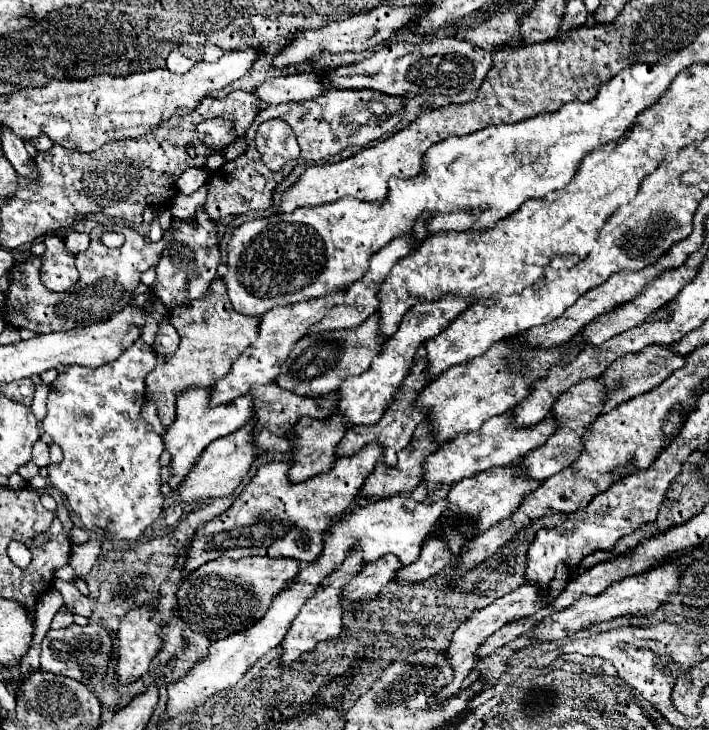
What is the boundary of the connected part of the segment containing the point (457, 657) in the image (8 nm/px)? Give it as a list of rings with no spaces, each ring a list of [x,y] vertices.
[[[562,568],[562,570],[556,574],[556,578],[552,580],[552,584],[550,584],[550,594],[548,594],[548,598],[542,598],[542,596],[538,594],[538,588],[536,588],[536,586],[532,586],[532,584],[522,584],[522,586],[516,588],[514,592],[510,592],[510,594],[506,594],[506,596],[502,596],[502,598],[496,598],[490,606],[480,608],[480,610],[474,610],[474,612],[468,616],[468,620],[466,620],[464,624],[460,624],[458,630],[454,630],[452,640],[450,640],[450,646],[448,646],[448,650],[444,652],[446,662],[448,662],[448,664],[452,666],[452,670],[454,670],[454,680],[452,680],[448,686],[440,688],[440,692],[436,692],[434,704],[436,704],[436,700],[446,700],[448,696],[456,696],[456,692],[462,690],[466,676],[468,676],[468,674],[472,672],[472,668],[474,668],[476,648],[478,648],[490,634],[494,634],[498,628],[502,628],[502,626],[508,624],[508,622],[514,622],[514,620],[518,620],[518,618],[532,616],[532,614],[536,614],[538,608],[548,606],[548,604],[564,590],[566,580],[568,580],[568,572]]]

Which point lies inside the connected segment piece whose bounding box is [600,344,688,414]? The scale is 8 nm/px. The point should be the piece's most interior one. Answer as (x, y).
(637, 373)

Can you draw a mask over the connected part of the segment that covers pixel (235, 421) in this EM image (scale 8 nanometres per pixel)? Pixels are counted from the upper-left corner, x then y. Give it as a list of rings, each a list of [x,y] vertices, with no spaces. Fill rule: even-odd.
[[[190,388],[186,392],[182,392],[176,400],[176,418],[172,422],[172,426],[168,426],[162,434],[164,440],[164,448],[170,452],[170,464],[168,470],[172,476],[186,476],[190,472],[190,468],[196,464],[200,452],[214,442],[216,438],[228,436],[232,432],[236,432],[238,428],[242,428],[250,416],[252,416],[252,398],[240,396],[236,398],[232,404],[224,404],[224,406],[208,406],[208,396],[210,396],[210,388]]]

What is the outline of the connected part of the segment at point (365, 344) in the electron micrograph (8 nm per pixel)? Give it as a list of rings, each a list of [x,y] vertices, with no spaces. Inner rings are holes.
[[[372,314],[364,324],[350,330],[332,330],[322,334],[304,336],[292,348],[288,360],[282,364],[280,376],[274,380],[276,386],[290,390],[308,398],[322,398],[340,386],[342,380],[354,374],[362,374],[368,370],[372,358],[382,350],[382,336],[378,332],[378,316]]]

